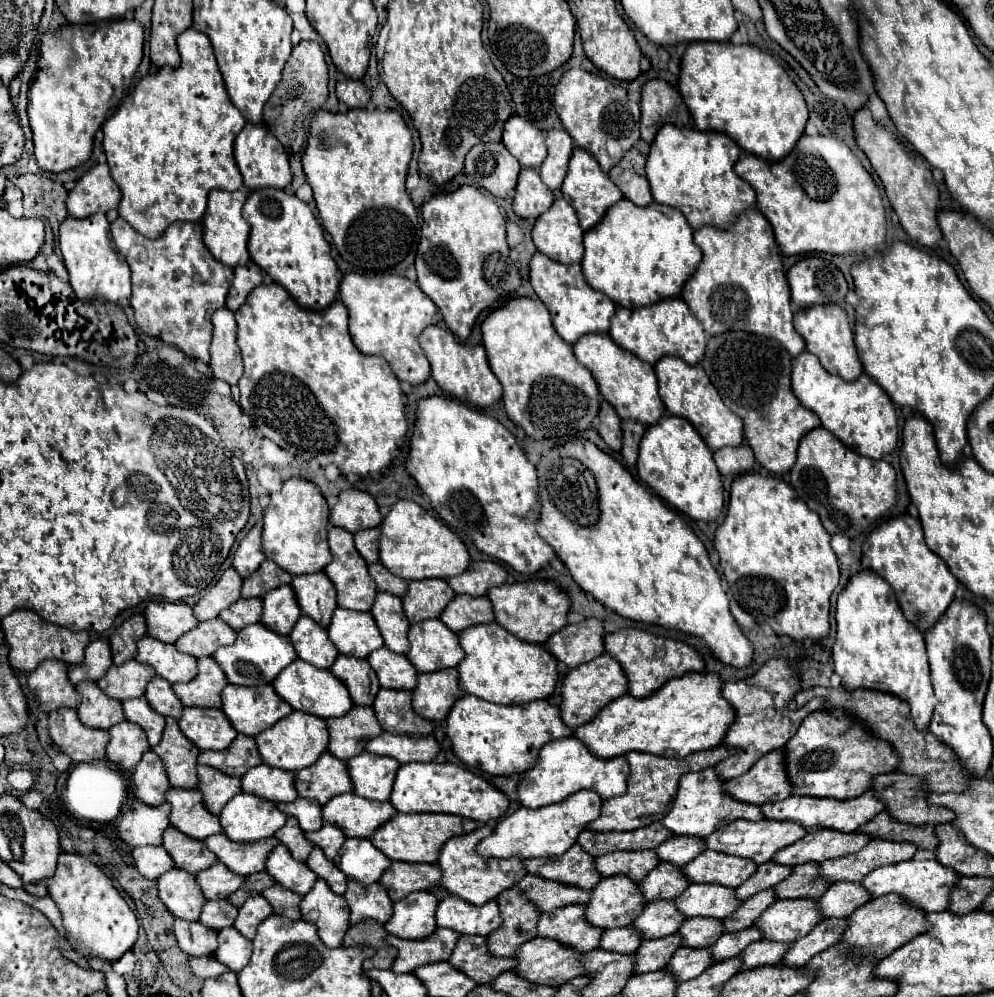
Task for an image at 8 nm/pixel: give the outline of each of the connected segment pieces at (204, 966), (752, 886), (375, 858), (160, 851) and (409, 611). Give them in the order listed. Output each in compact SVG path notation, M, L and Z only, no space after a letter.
M213 955L209 957L193 957L191 959L191 969L197 977L203 977L203 979L209 979L209 977L219 977L223 973L229 971L229 967L225 967L223 963L219 963Z
M767 861L763 865L759 865L757 873L751 875L751 879L747 879L741 887L737 887L735 893L737 893L739 899L749 899L751 895L755 895L755 893L759 893L763 889L775 887L777 883L781 883L783 879L787 879L791 875L791 871L793 871L791 867Z
M347 839L335 859L339 869L351 877L357 879L363 885L375 883L381 879L381 875L391 867L391 859L385 857L371 839Z
M163 845L137 847L133 849L133 859L135 859L135 867L139 869L139 873L147 879L157 879L175 867L171 855L165 851Z
M423 579L411 581L409 593L403 597L405 615L411 623L435 619L443 613L447 603L455 599L455 591L447 585L445 579Z

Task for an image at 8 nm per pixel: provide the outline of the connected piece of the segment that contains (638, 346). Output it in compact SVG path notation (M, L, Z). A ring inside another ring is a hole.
M681 297L663 299L663 301L657 301L653 305L639 307L639 309L617 307L615 315L611 317L609 335L619 347L631 351L641 361L647 361L651 365L657 363L665 355L673 355L673 357L683 359L689 365L697 365L707 345L707 335L701 323L695 319L689 305Z

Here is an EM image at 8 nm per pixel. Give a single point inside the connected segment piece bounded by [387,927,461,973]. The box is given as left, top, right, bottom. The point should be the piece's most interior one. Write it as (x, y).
(412, 954)

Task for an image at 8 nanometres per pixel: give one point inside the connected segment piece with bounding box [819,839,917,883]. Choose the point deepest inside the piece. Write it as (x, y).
(879, 852)

